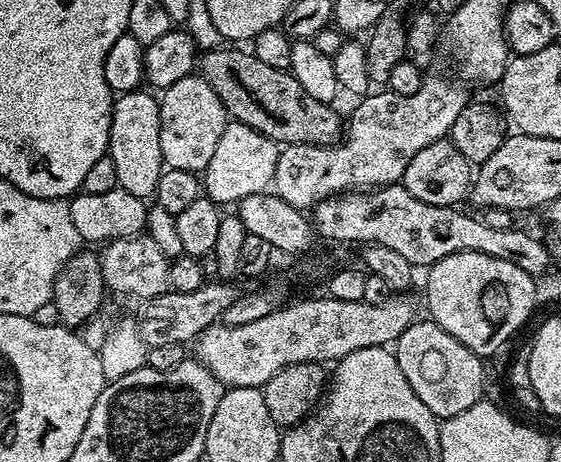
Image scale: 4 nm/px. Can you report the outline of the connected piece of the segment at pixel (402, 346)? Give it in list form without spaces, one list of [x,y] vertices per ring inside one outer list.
[[[412,322],[393,344],[393,353],[397,364],[401,364],[401,372],[405,372],[405,380],[409,380],[409,388],[421,396],[421,404],[440,420],[457,416],[457,412],[465,412],[465,408],[473,408],[473,404],[484,397],[484,359],[465,348],[465,344],[453,340],[453,336],[436,322]]]

